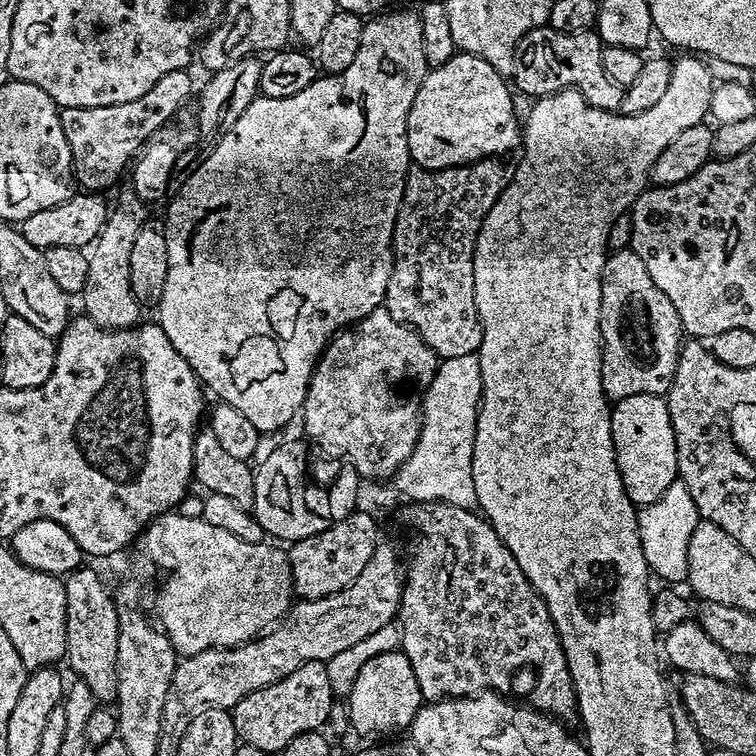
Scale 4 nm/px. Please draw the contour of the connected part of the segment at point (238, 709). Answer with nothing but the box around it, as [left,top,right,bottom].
[230,660,334,754]

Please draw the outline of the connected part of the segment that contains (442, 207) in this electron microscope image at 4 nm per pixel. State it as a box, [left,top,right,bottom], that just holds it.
[382,158,510,360]

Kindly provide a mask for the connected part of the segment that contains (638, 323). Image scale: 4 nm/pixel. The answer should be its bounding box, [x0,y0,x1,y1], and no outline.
[600,247,686,402]

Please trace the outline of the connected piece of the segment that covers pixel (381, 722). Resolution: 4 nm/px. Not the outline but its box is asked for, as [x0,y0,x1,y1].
[346,650,422,738]

